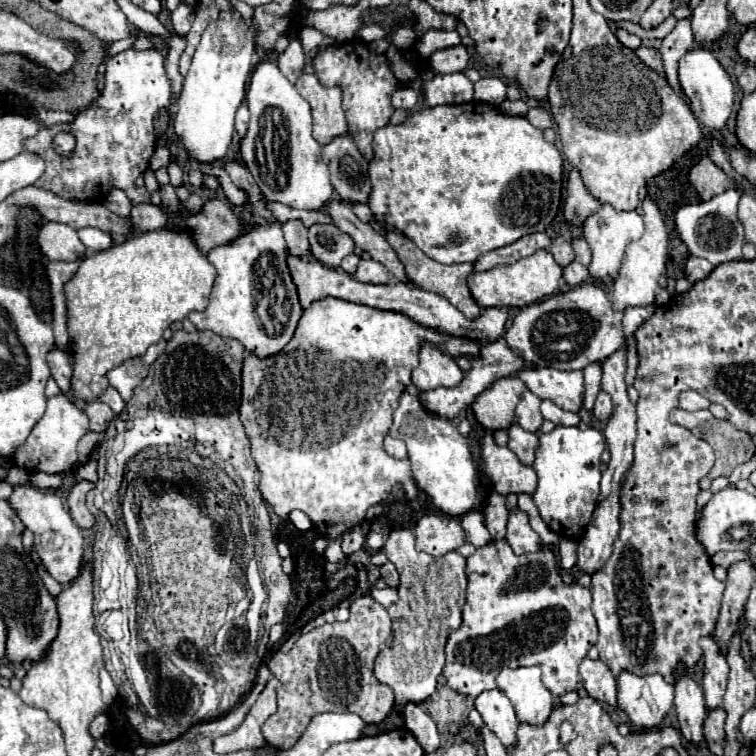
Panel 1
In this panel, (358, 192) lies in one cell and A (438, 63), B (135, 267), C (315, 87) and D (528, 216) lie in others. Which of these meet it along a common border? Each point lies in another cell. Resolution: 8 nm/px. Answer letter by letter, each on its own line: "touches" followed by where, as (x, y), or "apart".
A: apart
B: apart
C: touches (335, 137)
D: touches (371, 182)

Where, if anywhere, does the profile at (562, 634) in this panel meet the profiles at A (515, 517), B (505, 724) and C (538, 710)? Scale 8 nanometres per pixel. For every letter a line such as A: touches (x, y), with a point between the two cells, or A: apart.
A: touches (520, 554)
B: touches (484, 691)
C: touches (525, 666)

